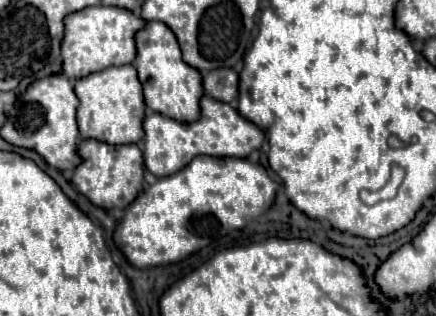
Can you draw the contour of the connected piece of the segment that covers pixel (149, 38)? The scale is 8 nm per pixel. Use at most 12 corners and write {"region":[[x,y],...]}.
{"region":[[161,21],[137,33],[145,105],[201,117],[203,79]]}

